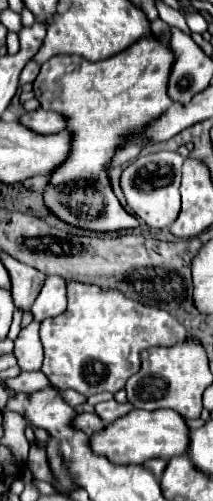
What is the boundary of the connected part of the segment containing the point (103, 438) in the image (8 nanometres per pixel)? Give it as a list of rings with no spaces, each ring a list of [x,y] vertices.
[[[132,409],[118,421],[106,425],[102,433],[92,435],[92,445],[96,453],[106,455],[114,463],[144,463],[148,459],[172,459],[186,453],[188,447],[188,425],[180,413],[174,409],[158,409],[158,411],[144,411]]]

